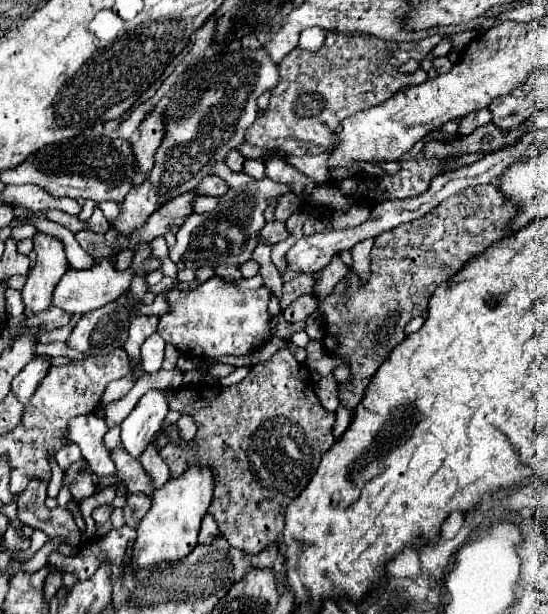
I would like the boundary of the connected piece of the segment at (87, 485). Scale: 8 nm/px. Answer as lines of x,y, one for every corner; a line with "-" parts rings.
79,472
75,476
75,480
71,482
71,496
75,500
81,500
81,498
89,496
91,492
95,492
93,488
95,488
95,484
91,482
91,474
89,472

